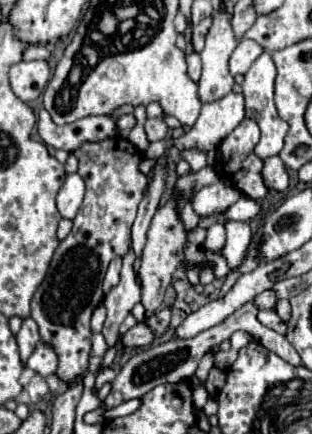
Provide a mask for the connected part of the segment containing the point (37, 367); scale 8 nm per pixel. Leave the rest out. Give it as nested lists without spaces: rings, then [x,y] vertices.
[[[41,341],[37,345],[37,349],[33,351],[33,355],[27,359],[27,367],[31,367],[33,371],[37,371],[43,377],[55,373],[55,369],[57,369],[57,353],[55,353],[55,349]]]

